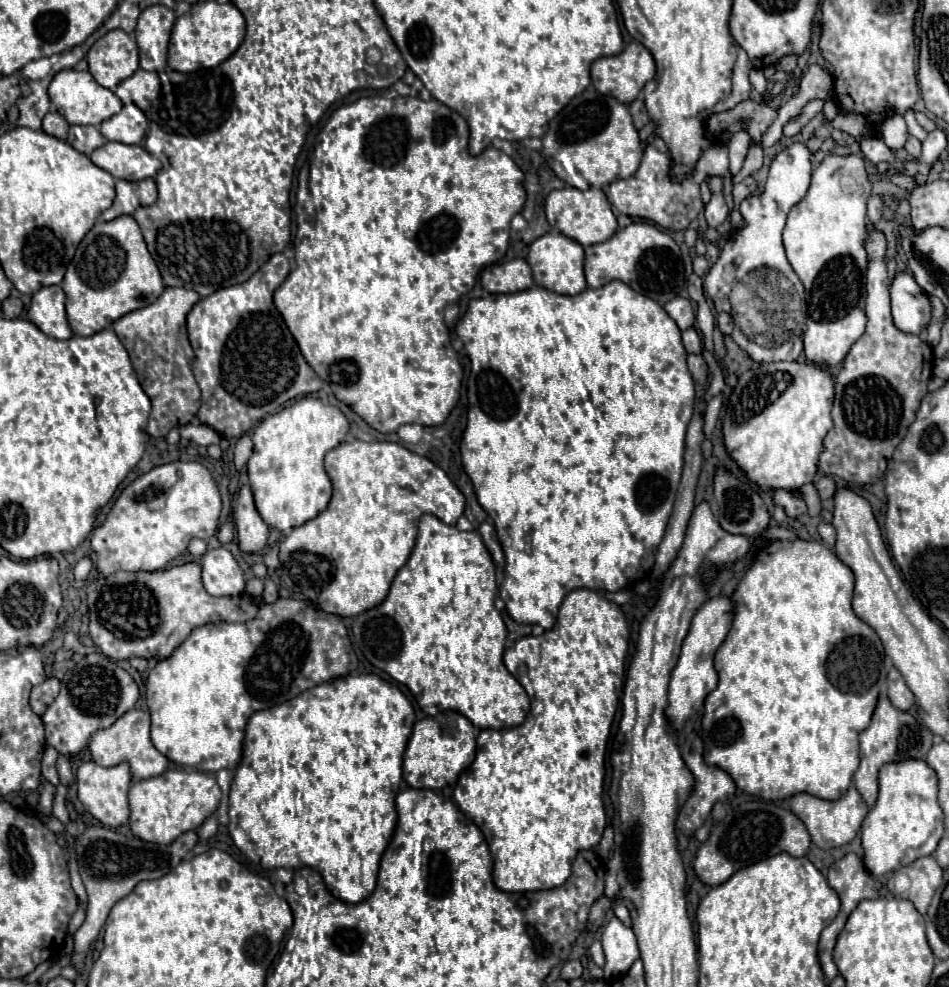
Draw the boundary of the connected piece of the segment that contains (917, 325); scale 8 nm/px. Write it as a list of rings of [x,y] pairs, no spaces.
[[[897,274],[891,284],[893,324],[905,334],[919,334],[931,322],[931,304],[925,290],[909,274]]]

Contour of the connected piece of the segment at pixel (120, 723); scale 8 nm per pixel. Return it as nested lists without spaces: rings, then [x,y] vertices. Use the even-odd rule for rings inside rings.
[[[129,710],[127,714],[123,714],[123,718],[119,718],[107,730],[99,730],[93,734],[91,744],[89,744],[93,760],[99,766],[117,766],[121,762],[127,762],[131,768],[131,776],[135,780],[145,780],[145,778],[153,778],[153,776],[163,774],[169,766],[169,760],[153,746],[151,736],[149,736],[149,728],[151,728],[149,712]]]

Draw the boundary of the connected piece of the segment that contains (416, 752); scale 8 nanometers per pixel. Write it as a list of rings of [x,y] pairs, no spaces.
[[[447,710],[419,720],[403,756],[403,778],[413,788],[443,788],[457,782],[459,774],[475,760],[475,726],[463,714]]]

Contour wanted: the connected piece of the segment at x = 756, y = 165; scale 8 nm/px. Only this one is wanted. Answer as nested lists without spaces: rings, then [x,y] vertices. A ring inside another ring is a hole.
[[[756,143],[751,146],[746,156],[742,169],[733,177],[732,182],[743,181],[746,177],[758,171],[763,165],[763,148],[761,144]]]

